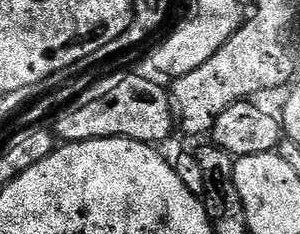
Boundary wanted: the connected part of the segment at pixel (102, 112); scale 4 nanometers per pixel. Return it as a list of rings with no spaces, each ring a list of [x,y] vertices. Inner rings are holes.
[[[127,73],[124,77],[96,80],[74,99],[62,106],[53,132],[60,142],[92,141],[102,137],[128,137],[130,141],[144,141],[154,146],[163,141],[176,128],[175,111],[171,108],[171,94],[158,85],[158,80]]]

